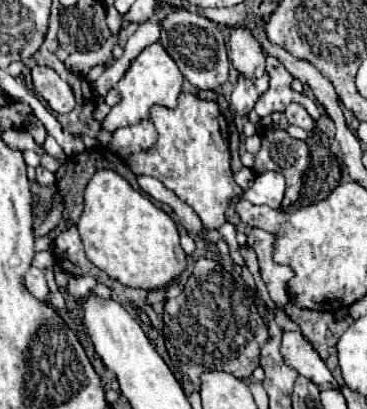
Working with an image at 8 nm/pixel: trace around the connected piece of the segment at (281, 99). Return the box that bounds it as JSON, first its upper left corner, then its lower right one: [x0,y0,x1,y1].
[255,57,321,119]

